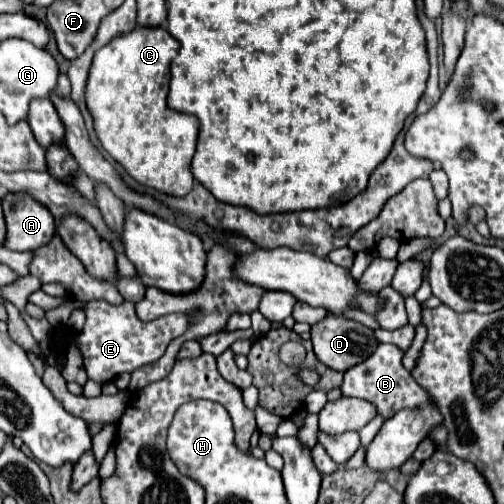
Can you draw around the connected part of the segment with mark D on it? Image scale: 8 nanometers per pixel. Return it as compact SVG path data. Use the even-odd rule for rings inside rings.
M326 315L326 319L312 325L310 341L314 345L316 357L326 367L330 367L334 371L342 371L342 373L348 371L350 367L362 363L364 359L368 359L368 355L372 355L372 351L378 347L378 341L376 341L372 329L358 325L358 323L352 323L348 319L340 319L338 315Z

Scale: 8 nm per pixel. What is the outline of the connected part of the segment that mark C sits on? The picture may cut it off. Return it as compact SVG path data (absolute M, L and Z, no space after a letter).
M136 27L132 33L112 39L106 47L96 51L86 81L86 107L94 121L94 131L100 145L110 153L110 157L124 167L124 171L140 185L152 187L158 193L184 197L194 187L190 173L190 161L196 151L198 137L198 119L194 115L184 115L168 109L168 81L170 81L170 63L176 57L180 43L162 27Z

